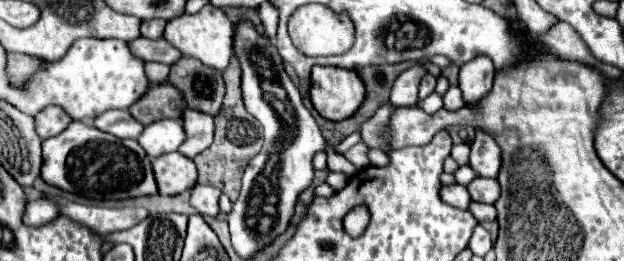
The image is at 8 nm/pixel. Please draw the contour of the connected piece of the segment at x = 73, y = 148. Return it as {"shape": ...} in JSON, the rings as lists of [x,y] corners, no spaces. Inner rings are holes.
{"shape":[[[72,122],[58,136],[44,140],[42,158],[44,164],[40,176],[44,182],[58,186],[66,192],[78,192],[80,196],[86,198],[122,200],[122,198],[156,194],[158,190],[150,160],[136,140],[124,140],[122,148],[122,142],[116,136],[100,132],[94,126],[86,126],[84,122]],[[122,150],[124,154],[120,154]]]}

